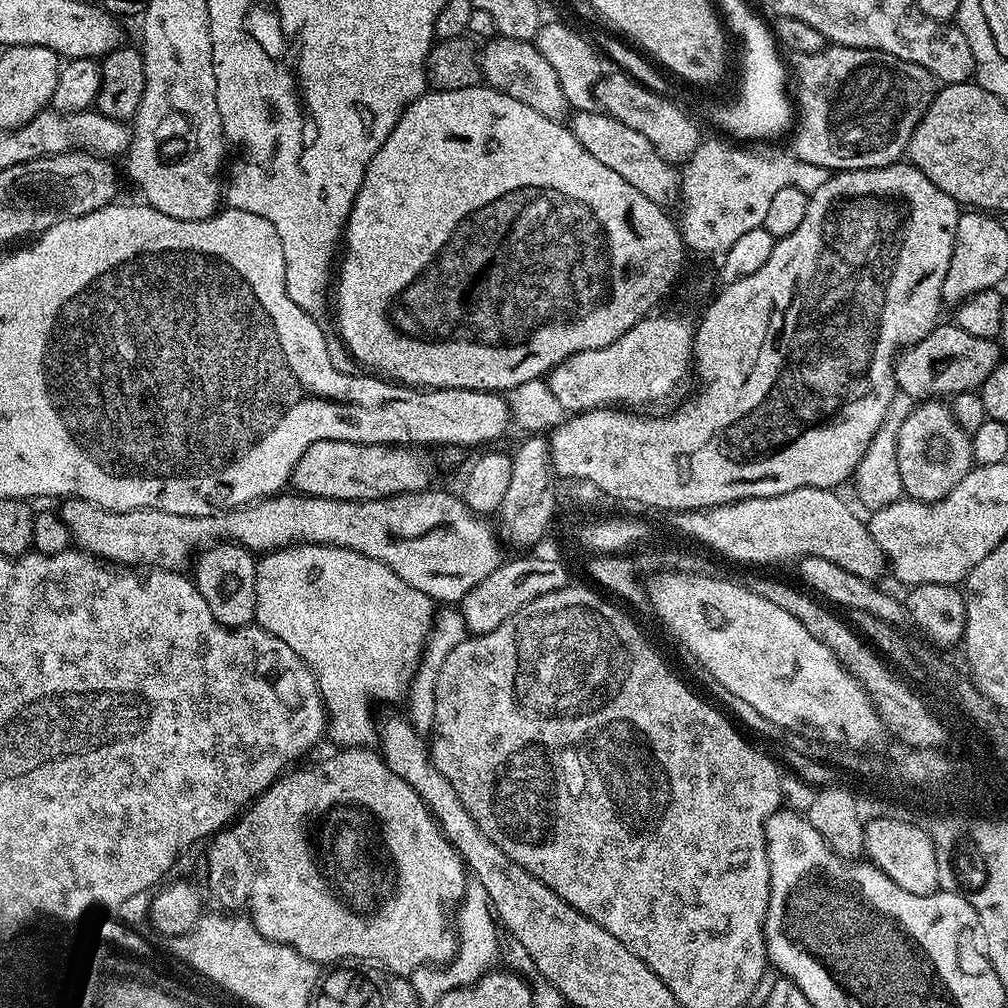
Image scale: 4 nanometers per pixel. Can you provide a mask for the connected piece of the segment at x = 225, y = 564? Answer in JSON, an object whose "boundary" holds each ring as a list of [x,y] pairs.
{"boundary":[[[217,542],[205,547],[195,557],[196,576],[194,583],[198,594],[206,598],[210,614],[227,628],[246,628],[256,618],[256,566],[257,557],[240,544]]]}

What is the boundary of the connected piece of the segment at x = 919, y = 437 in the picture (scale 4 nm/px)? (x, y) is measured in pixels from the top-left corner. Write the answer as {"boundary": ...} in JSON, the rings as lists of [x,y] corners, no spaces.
{"boundary":[[[936,398],[917,403],[898,430],[898,474],[902,474],[904,496],[927,504],[938,502],[973,467],[972,437],[958,426],[951,407]]]}

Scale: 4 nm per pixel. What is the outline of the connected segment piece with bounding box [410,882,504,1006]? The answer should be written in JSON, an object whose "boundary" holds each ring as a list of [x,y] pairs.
{"boundary":[[[475,882],[469,883],[464,890],[464,898],[460,901],[454,917],[456,930],[456,957],[449,964],[443,966],[425,966],[414,970],[411,974],[412,988],[420,999],[421,1005],[434,1006],[448,991],[454,988],[464,988],[480,979],[485,972],[493,967],[492,952],[500,956],[504,948],[496,944],[492,948],[492,924],[496,911],[486,894],[486,889]]]}

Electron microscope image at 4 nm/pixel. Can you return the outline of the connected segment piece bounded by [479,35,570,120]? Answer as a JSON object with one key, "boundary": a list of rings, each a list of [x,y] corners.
{"boundary":[[[497,35],[487,41],[483,48],[479,53],[480,74],[487,87],[510,98],[518,98],[518,102],[538,110],[538,114],[551,120],[560,120],[563,112],[569,111],[568,100],[562,86],[559,85],[558,76],[550,63],[546,62],[546,58],[536,49],[535,43]]]}

